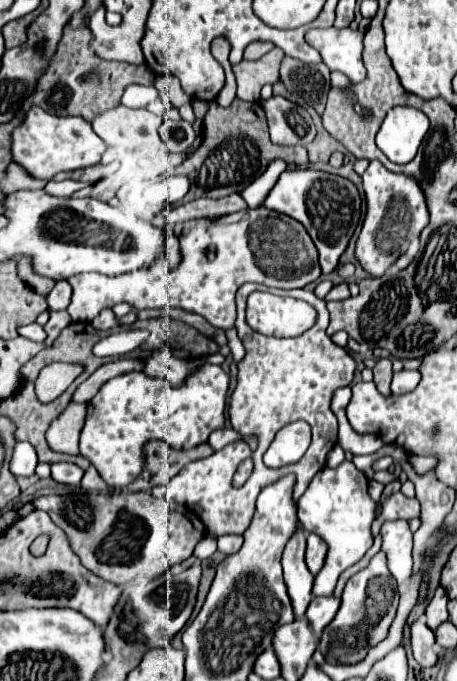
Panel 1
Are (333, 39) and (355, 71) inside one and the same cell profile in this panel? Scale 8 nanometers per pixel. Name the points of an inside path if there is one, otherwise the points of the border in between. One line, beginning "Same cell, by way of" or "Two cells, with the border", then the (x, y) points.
Same cell, by way of (346, 55)

